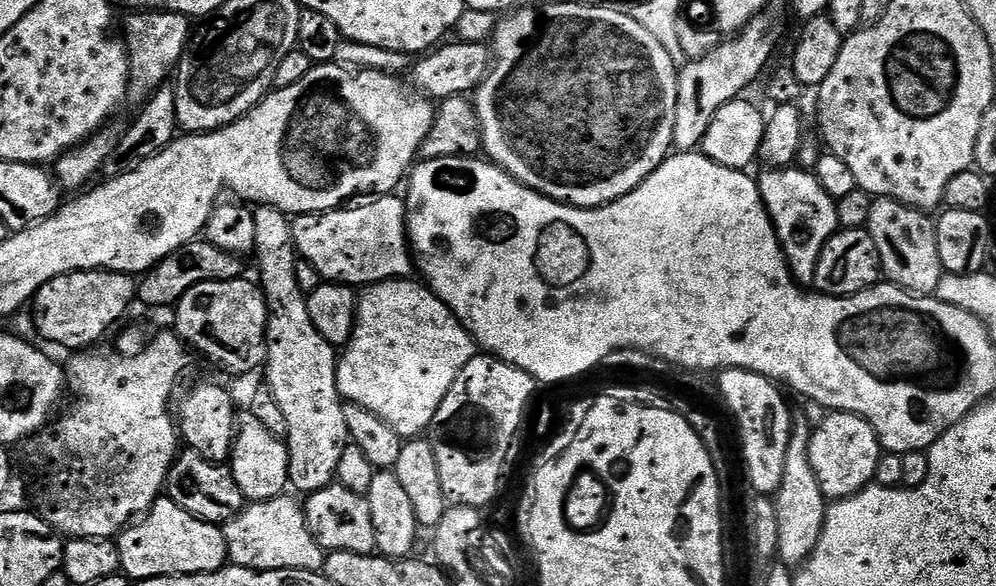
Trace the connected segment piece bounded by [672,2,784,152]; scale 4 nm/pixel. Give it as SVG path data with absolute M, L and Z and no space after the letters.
M776 2L769 3L735 38L725 39L710 54L706 54L706 58L691 61L679 69L676 82L678 102L672 139L672 147L676 152L694 152L703 145L714 114L718 114L726 102L747 93L744 91L763 74L764 67L771 62L780 44L783 32L784 12Z

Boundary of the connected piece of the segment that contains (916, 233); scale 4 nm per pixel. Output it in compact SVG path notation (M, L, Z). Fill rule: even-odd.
M876 198L872 201L866 227L878 245L883 275L891 283L917 294L935 293L942 269L938 258L936 230L933 221L925 213L897 200Z

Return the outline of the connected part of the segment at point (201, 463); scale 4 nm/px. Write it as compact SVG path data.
M191 450L181 451L177 455L176 463L168 475L166 496L182 510L211 524L223 525L233 520L246 507L242 490L238 490L238 482L234 482L231 467L227 463L212 464L206 458L202 458L202 454Z

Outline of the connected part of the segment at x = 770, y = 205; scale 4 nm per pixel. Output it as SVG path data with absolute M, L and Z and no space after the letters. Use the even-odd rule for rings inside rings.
M800 166L764 170L758 176L758 183L760 197L776 227L776 237L780 239L789 270L801 285L811 285L816 279L818 258L828 239L838 231L837 201L822 190L815 174Z

